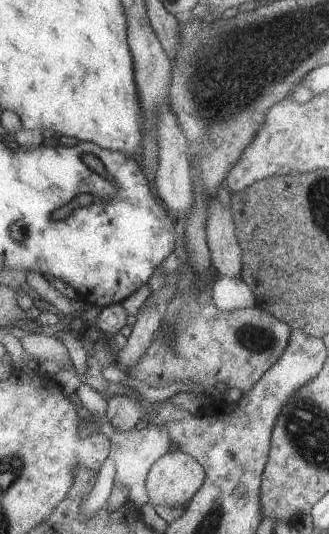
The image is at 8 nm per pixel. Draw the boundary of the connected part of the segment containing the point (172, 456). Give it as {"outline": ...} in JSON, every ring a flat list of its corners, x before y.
{"outline":[[176,450,169,451,151,467,146,487,153,506,187,507,205,482,206,468,201,461]]}

